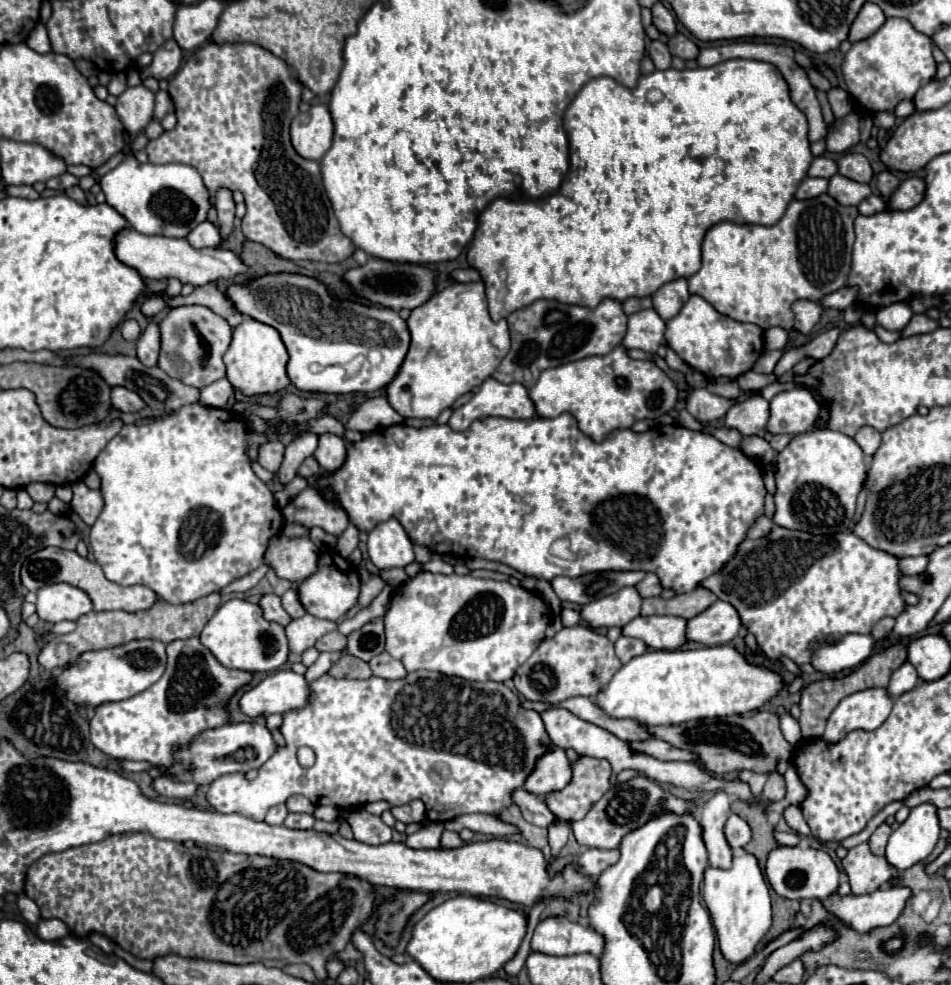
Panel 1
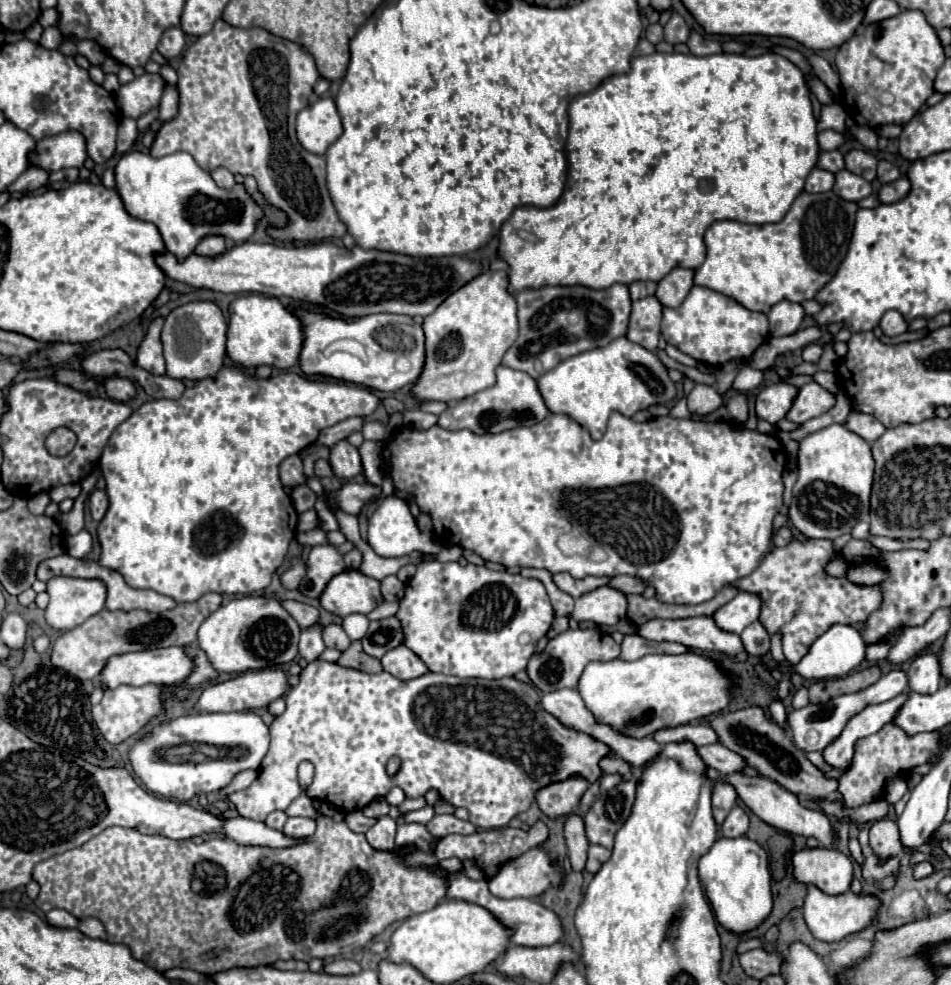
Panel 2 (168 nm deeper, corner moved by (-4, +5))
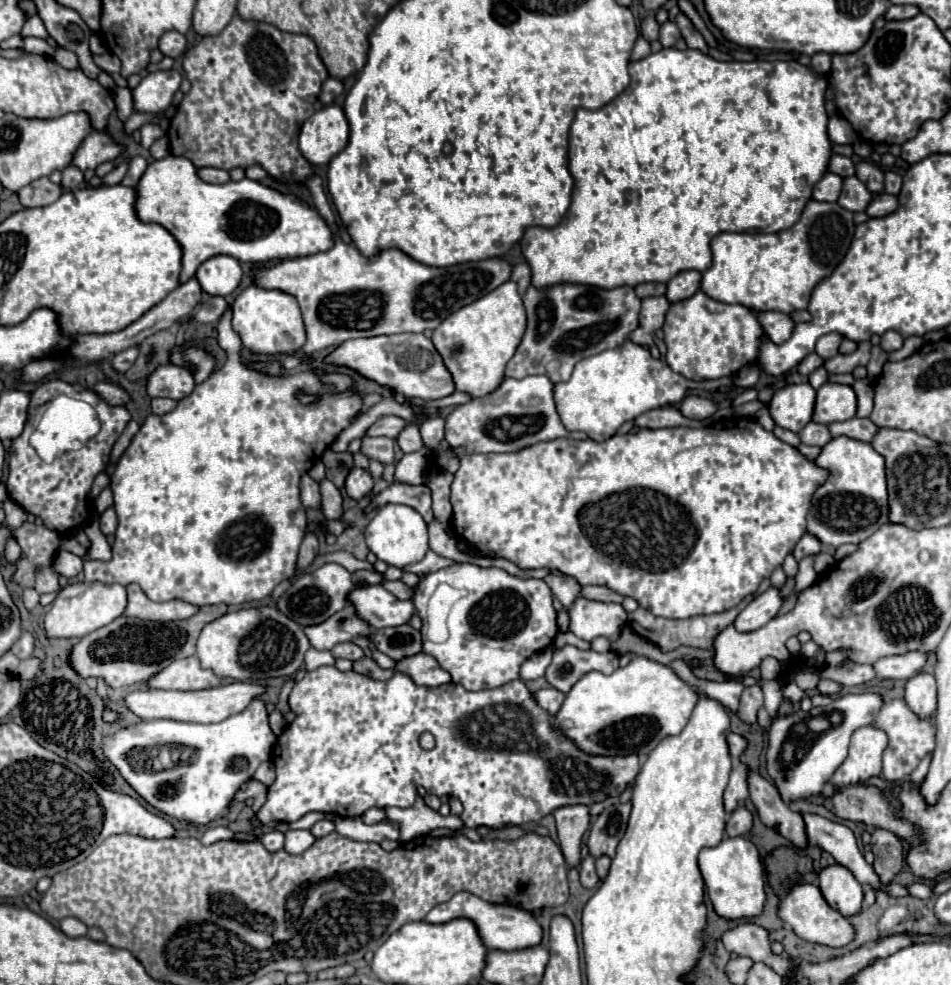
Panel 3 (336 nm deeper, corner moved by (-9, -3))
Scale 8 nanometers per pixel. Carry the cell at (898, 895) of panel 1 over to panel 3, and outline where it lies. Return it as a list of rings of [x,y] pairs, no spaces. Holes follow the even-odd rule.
[[[808,883],[806,885],[792,885],[788,895],[784,899],[780,899],[778,915],[804,941],[812,941],[812,943],[828,945],[828,947],[844,947],[854,939],[854,927],[848,921],[848,917],[844,917],[836,909],[832,909],[824,901],[824,897],[816,885],[808,885]]]

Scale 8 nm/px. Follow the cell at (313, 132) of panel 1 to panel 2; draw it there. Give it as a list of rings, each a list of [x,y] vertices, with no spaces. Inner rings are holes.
[[[319,97],[297,115],[297,139],[309,153],[323,155],[341,133],[341,119],[331,97]]]

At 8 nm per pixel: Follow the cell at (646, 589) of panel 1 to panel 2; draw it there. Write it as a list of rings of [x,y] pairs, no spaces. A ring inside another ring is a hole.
[[[617,575],[609,581],[609,587],[625,593],[625,595],[631,595],[631,593],[643,593],[645,591],[645,583],[635,579],[635,577],[629,577],[629,575]]]

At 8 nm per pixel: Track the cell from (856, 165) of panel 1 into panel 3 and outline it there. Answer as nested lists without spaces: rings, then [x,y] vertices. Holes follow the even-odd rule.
[[[860,161],[856,165],[856,177],[872,191],[872,193],[880,193],[884,191],[884,171],[870,163],[870,161]]]

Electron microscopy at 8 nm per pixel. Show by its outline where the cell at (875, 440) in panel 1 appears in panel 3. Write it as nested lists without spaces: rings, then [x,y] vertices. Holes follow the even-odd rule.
[[[852,417],[848,421],[840,421],[840,423],[832,423],[830,425],[830,433],[832,437],[852,437],[864,443],[872,443],[874,433],[878,433],[878,427],[870,421],[870,419],[860,419],[860,417]]]

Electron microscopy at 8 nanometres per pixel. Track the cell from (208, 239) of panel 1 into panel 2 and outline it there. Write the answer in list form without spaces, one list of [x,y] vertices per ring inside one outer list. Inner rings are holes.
[[[205,237],[205,241],[201,241],[195,249],[197,255],[201,257],[217,257],[221,253],[227,251],[227,245],[225,245],[225,239],[223,237]]]

